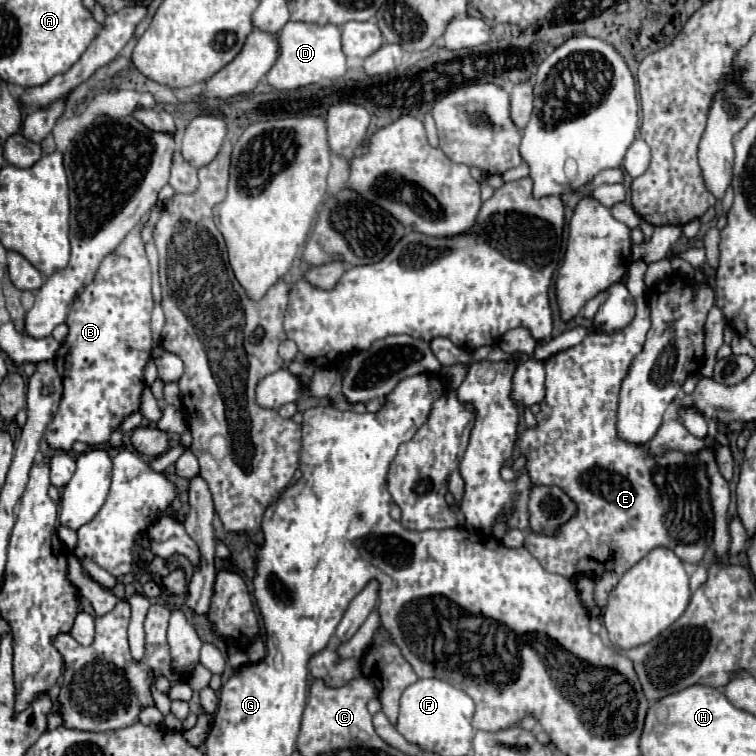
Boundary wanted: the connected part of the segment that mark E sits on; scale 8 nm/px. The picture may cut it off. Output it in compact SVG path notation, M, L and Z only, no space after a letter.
M641 296L641 302L637 298L637 316L633 318L633 322L629 326L625 326L625 328L621 328L617 332L609 332L609 334L607 332L587 334L587 338L581 344L577 344L573 348L567 348L567 350L561 350L555 356L547 358L545 360L545 400L541 402L541 412L535 416L537 418L537 426L535 428L525 428L525 432L519 438L519 452L527 458L525 468L527 468L529 476L531 476L531 482L535 486L537 484L559 486L577 504L577 516L573 516L573 520L565 522L553 536L545 536L545 534L537 534L533 530L527 530L525 544L523 544L539 560L539 564L547 572L561 574L567 580L571 580L571 578L575 578L579 574L597 580L597 578L603 576L603 572L617 572L617 576L623 576L631 566L635 566L643 556L647 556L653 548L659 548L659 546L671 548L683 562L697 564L703 558L703 554L707 552L707 546L711 546L711 542L713 542L713 508L709 504L709 474L705 472L707 464L703 462L703 458L697 452L685 454L685 452L679 452L679 450L667 450L661 456L651 456L647 444L629 444L629 442L621 440L619 434L617 434L617 398L619 398L619 388L621 388L621 382L623 382L625 374L629 372L631 360L643 348L641 344L645 342L649 326L651 326L649 308L647 308L647 302L645 302L645 296Z

